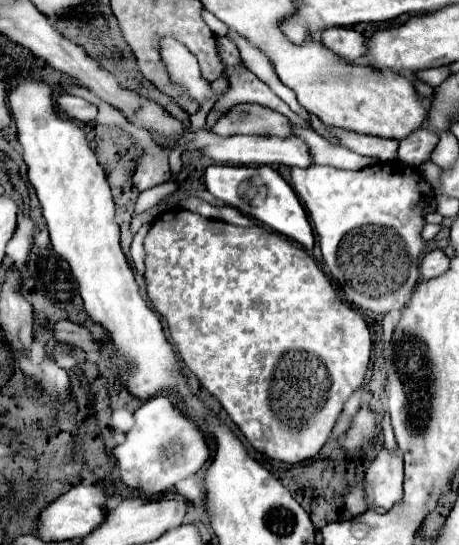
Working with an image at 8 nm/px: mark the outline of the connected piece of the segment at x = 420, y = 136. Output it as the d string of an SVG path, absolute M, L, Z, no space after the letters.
M425 127L413 131L409 137L399 141L399 161L403 161L405 165L411 165L411 167L419 167L421 163L425 163L429 159L437 141L439 141L439 137Z

